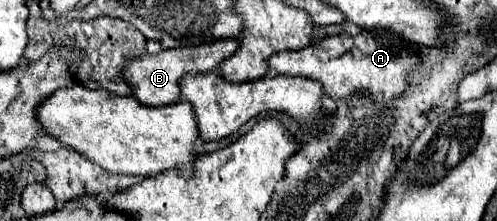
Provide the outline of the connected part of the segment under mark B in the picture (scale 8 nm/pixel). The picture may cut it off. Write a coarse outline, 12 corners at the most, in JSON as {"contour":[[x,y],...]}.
{"contour":[[236,39],[166,49],[126,65],[148,107],[180,101],[180,79],[206,73],[238,49]]}

